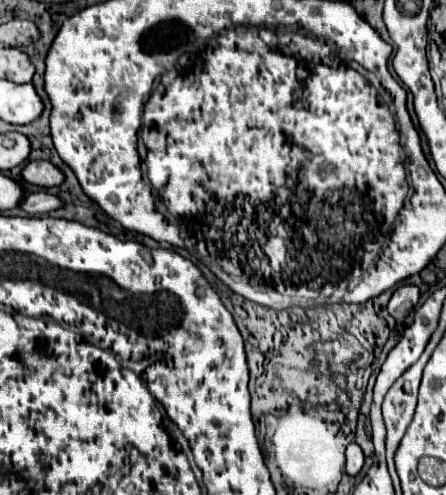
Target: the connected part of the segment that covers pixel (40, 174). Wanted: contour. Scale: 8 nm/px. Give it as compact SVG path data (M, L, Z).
M45 160L27 162L25 168L21 170L21 176L25 182L33 186L41 186L41 188L59 186L63 182L63 174L51 162L45 162Z

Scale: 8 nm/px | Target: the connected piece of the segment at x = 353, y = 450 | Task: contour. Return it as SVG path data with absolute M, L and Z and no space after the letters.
M351 442L351 444L347 446L345 458L347 458L345 472L347 472L349 476L357 476L357 474L361 472L361 468L363 468L363 452L361 452L361 448L359 448L355 442Z

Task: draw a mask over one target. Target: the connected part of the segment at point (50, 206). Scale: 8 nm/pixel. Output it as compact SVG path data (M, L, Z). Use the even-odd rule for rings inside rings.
M35 192L35 194L25 194L23 200L19 202L19 208L31 216L47 214L51 210L57 210L61 206L61 200L57 196L51 196L47 192Z

